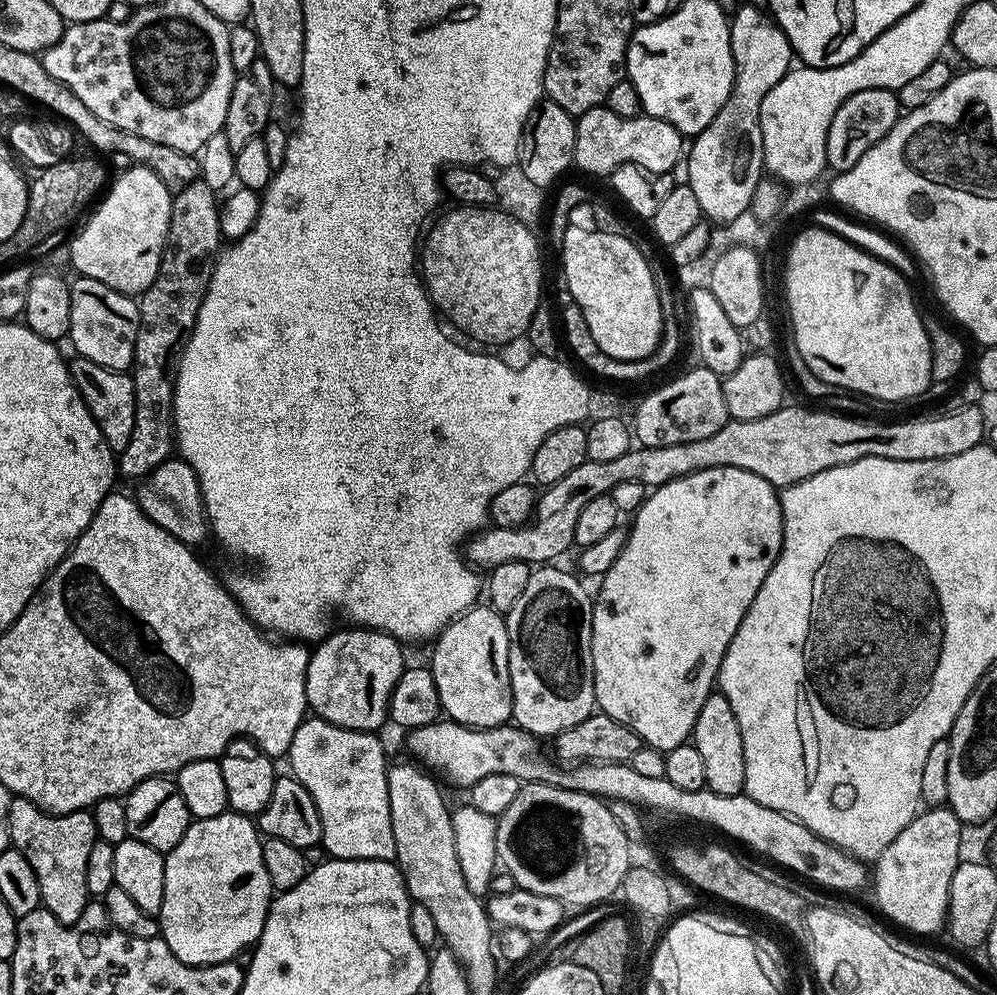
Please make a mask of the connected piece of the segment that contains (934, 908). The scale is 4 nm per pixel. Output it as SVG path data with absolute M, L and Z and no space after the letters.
M945 806L943 808L928 808L921 811L910 822L910 826L906 826L906 830L902 830L902 834L898 834L898 838L894 838L894 842L890 842L890 846L886 846L886 850L882 850L882 854L877 856L874 861L874 880L876 876L876 904L897 924L900 928L905 928L908 932L917 932L920 936L928 936L931 932L936 932L945 927L948 919L948 899L950 898L950 878L954 874L954 870L960 865L962 853L960 853L960 831L962 825L960 820L952 812L952 809Z

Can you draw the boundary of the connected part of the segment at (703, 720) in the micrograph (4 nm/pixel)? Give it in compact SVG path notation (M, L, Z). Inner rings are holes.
M713 690L706 698L706 702L702 702L702 710L698 710L698 718L691 739L705 763L705 787L716 794L741 795L746 782L742 730L738 730L738 718L734 718L734 710L730 710L730 702L724 697L723 692Z

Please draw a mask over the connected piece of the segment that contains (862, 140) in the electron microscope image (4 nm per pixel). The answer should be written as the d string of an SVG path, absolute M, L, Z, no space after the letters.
M890 88L862 90L846 98L846 102L838 106L826 134L827 167L832 168L833 173L850 170L850 166L854 166L854 162L858 162L858 158L862 158L862 154L870 150L870 146L877 144L896 125L901 115L900 97Z

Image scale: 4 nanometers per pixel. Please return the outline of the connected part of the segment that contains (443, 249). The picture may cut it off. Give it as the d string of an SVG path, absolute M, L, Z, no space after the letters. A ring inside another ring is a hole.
M467 206L453 207L453 212L448 212L432 229L428 232L428 241L423 241L422 255L419 257L418 264L422 269L422 279L424 286L428 290L429 296L432 297L433 305L437 309L444 308L444 312L465 332L468 336L473 336L476 340L481 340L484 344L508 344L511 340L516 340L527 333L530 326L530 318L534 318L534 310L542 302L540 296L540 248L536 245L536 236L531 227L516 221L514 217L508 216L507 213L497 210L492 206L483 208L469 208Z

